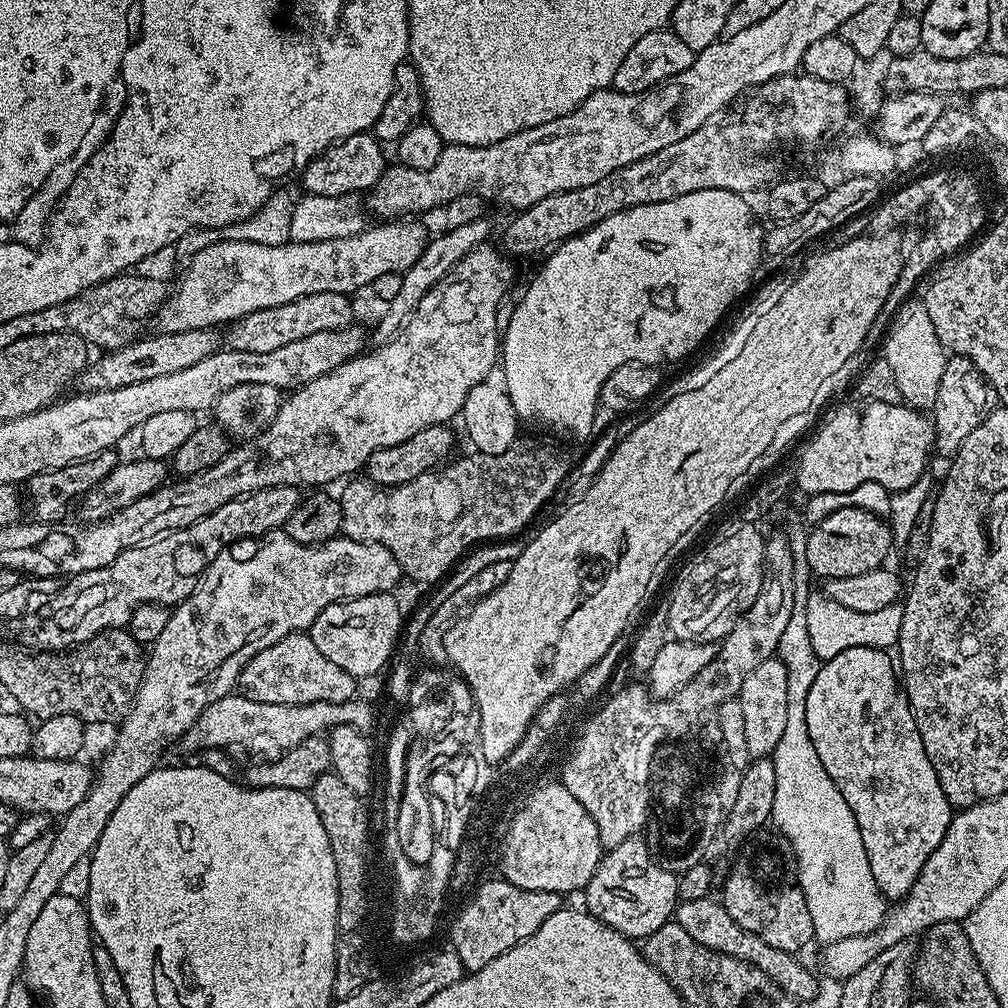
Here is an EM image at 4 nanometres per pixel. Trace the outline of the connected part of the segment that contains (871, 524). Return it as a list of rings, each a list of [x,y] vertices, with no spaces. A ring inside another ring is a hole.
[[[843,508],[831,512],[819,521],[820,524],[803,541],[804,557],[813,577],[824,580],[850,578],[866,574],[881,567],[894,548],[892,530],[881,517],[862,514],[859,508]]]

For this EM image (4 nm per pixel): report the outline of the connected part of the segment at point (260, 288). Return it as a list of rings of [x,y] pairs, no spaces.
[[[376,222],[376,225],[366,226],[362,231],[350,237],[334,238],[333,240],[324,241],[298,241],[289,242],[284,245],[259,245],[256,242],[248,241],[224,241],[217,240],[216,244],[206,246],[204,250],[198,250],[198,254],[194,254],[192,260],[187,262],[183,269],[184,277],[180,280],[180,285],[174,288],[168,299],[160,305],[155,313],[157,329],[160,332],[185,332],[186,330],[198,330],[199,328],[216,328],[231,325],[233,322],[240,320],[246,314],[254,314],[258,310],[268,310],[274,306],[282,306],[286,302],[294,302],[300,296],[309,296],[310,294],[322,294],[323,292],[333,292],[334,294],[353,294],[359,288],[367,289],[378,278],[382,278],[382,274],[402,274],[406,270],[410,270],[410,266],[414,266],[414,262],[418,262],[418,258],[422,258],[422,250],[428,245],[430,239],[429,233],[424,233],[424,228],[420,224],[412,224],[416,222]]]

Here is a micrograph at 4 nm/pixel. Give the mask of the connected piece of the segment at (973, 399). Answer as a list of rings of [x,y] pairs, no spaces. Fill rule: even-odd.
[[[953,355],[945,363],[942,382],[938,382],[938,398],[932,403],[930,419],[934,425],[934,448],[939,455],[955,457],[962,442],[978,430],[990,411],[988,381],[964,356]]]

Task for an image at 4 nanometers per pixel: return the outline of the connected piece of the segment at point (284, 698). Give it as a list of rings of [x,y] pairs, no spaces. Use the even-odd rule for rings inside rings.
[[[304,632],[290,634],[274,642],[274,646],[266,646],[266,650],[254,654],[254,658],[250,658],[250,662],[246,662],[246,666],[240,672],[238,681],[238,688],[243,696],[263,704],[310,704],[312,702],[341,704],[357,695],[356,686],[358,686],[358,680],[346,670],[342,670],[341,666],[330,662],[329,658],[326,658],[318,647],[314,646],[310,636]]]

